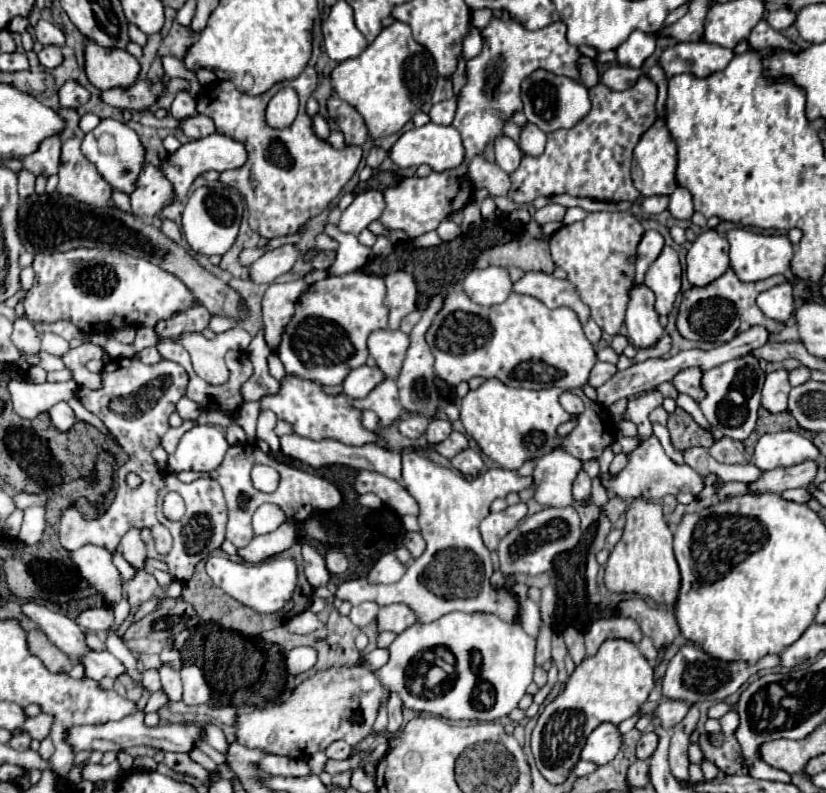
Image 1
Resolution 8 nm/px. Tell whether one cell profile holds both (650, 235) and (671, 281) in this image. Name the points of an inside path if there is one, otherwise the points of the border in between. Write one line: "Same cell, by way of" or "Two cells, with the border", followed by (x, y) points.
Two cells, with the border (644, 283), (644, 277), (649, 266), (657, 260), (659, 254), (663, 251), (664, 245), (668, 243)

